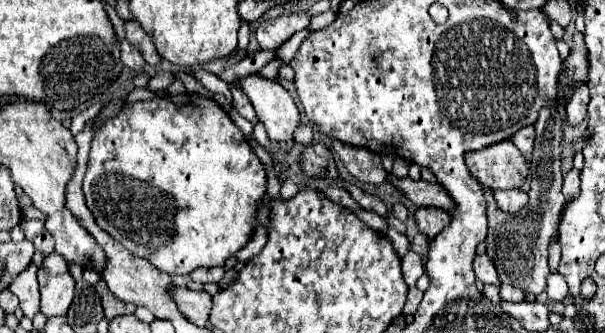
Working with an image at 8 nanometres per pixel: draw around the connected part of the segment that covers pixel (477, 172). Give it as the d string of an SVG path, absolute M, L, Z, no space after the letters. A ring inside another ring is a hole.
M510 139L492 143L464 157L470 173L490 189L522 187L528 177L528 163Z

